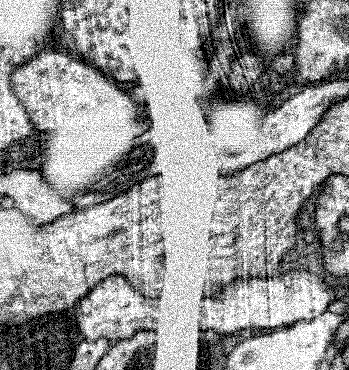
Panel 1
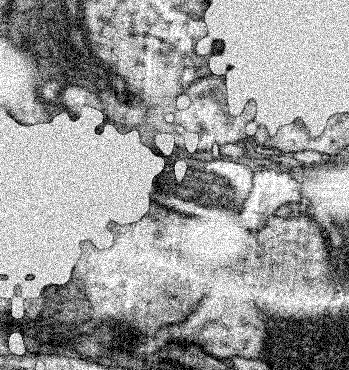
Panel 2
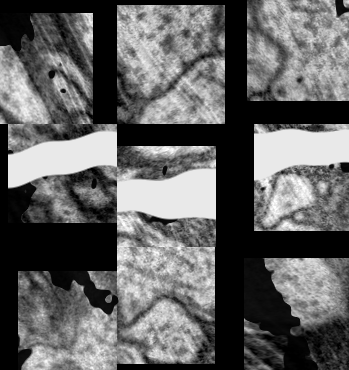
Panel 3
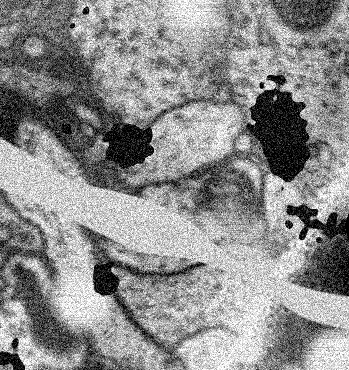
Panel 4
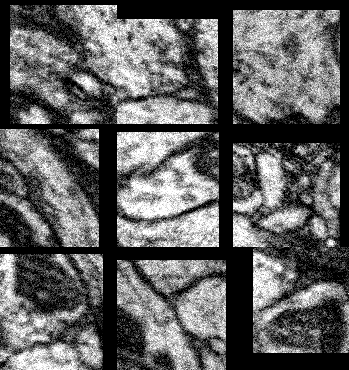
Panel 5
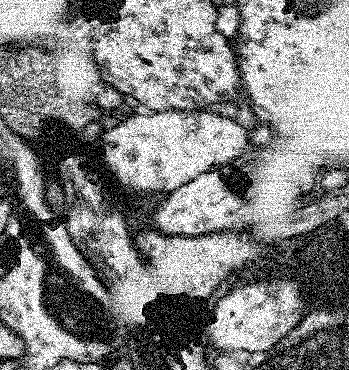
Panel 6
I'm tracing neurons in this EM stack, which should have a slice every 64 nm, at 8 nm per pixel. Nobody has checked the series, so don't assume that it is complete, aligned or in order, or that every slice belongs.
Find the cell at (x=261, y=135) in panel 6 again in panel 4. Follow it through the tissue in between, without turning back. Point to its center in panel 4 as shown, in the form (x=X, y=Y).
(x=244, y=144)

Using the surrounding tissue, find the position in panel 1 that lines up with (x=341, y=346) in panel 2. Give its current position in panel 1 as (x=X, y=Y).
(x=5, y=339)

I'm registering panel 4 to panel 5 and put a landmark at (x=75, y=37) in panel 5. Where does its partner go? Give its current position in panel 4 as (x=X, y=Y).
(x=79, y=67)

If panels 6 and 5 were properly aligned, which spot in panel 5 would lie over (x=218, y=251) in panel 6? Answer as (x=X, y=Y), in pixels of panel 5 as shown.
(x=209, y=230)

